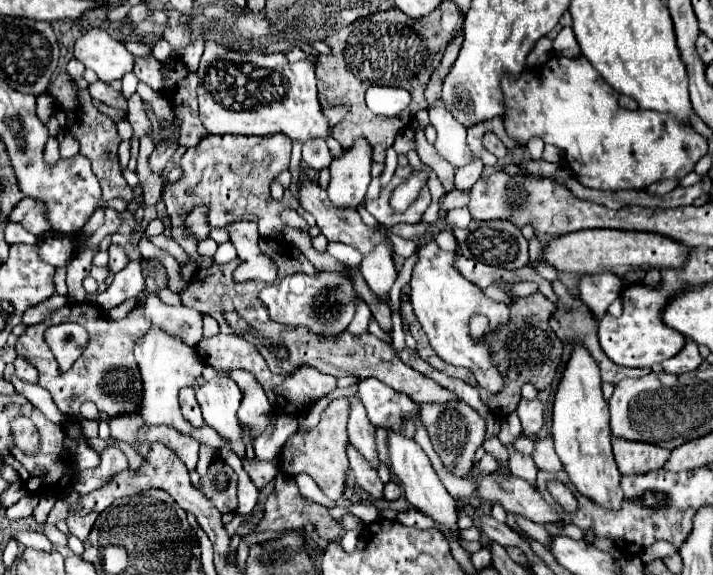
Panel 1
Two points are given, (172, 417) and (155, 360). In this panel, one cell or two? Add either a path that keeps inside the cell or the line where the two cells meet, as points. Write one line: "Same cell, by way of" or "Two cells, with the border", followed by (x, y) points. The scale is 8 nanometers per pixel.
Same cell, by way of (168, 389)

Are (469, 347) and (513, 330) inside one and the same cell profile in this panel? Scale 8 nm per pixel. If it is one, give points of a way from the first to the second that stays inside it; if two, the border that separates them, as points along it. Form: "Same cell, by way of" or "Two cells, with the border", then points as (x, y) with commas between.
Two cells, with the border (489, 344), (494, 352), (493, 362), (495, 362), (505, 377), (503, 390), (498, 394), (491, 394)

